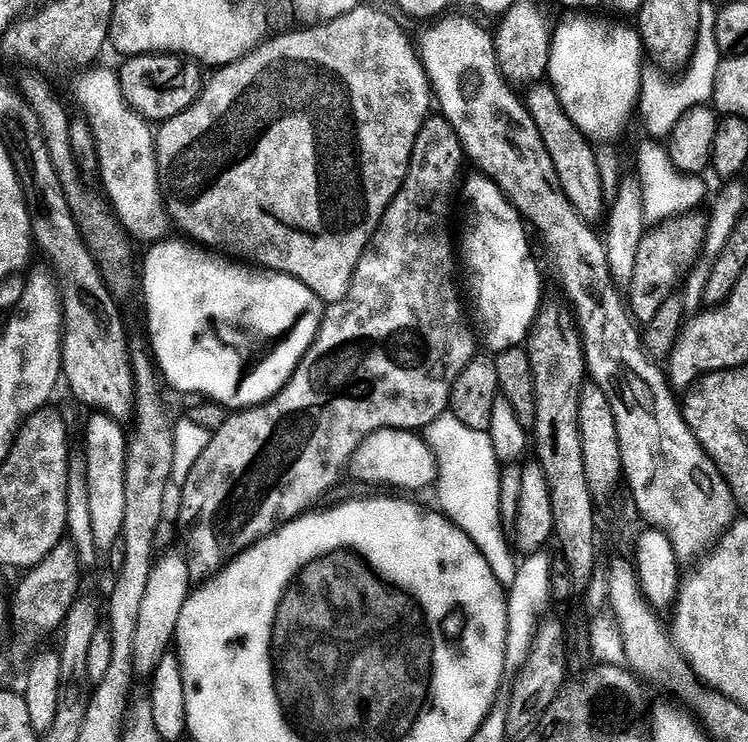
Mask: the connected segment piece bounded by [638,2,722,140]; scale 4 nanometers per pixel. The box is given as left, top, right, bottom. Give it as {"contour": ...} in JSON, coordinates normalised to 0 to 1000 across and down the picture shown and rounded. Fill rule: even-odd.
{"contour":[[[941,3],[937,8],[936,24],[934,24],[934,43],[932,49],[932,57],[926,75],[922,85],[918,88],[917,94],[908,104],[909,113],[906,119],[893,119],[882,113],[866,113],[862,112],[856,123],[856,132],[853,136],[853,151],[858,154],[860,162],[864,164],[864,173],[870,179],[870,185],[876,187],[886,187],[885,183],[894,183],[905,174],[904,167],[910,162],[912,156],[920,152],[922,148],[939,142],[952,137],[952,129],[956,119],[956,106],[959,105],[959,97],[965,82],[964,73],[961,70],[960,59],[957,57],[957,30],[959,30],[960,13],[957,8],[949,7],[949,3]]]}

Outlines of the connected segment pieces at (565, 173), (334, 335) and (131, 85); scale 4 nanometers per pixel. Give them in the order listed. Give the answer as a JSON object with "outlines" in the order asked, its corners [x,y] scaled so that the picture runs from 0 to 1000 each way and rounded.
{"outlines":[[[[733,113],[715,115],[707,124],[709,132],[703,135],[705,146],[717,164],[717,171],[725,183],[727,197],[739,218],[739,236],[746,241],[746,249],[751,259],[754,259],[767,279],[774,283],[781,295],[789,299],[795,299],[802,288],[806,290],[807,280],[803,280],[803,275],[807,270],[805,259],[802,232],[798,224],[798,216],[795,201],[791,202],[793,195],[790,190],[781,182],[775,173],[767,170],[765,162],[758,154],[755,154],[754,144],[750,143],[750,135],[745,129],[743,120]]],[[[588,154],[574,155],[572,162],[559,175],[559,186],[553,191],[553,208],[548,213],[548,229],[543,235],[540,248],[529,265],[521,272],[505,310],[499,315],[492,336],[484,342],[479,358],[471,371],[471,384],[460,404],[443,411],[432,422],[428,433],[428,447],[422,458],[409,472],[404,488],[393,499],[390,508],[382,515],[380,524],[365,539],[346,544],[344,550],[328,550],[303,562],[307,574],[337,574],[337,617],[334,617],[334,666],[353,663],[353,695],[358,695],[358,712],[369,716],[388,701],[410,691],[424,679],[422,674],[443,664],[456,651],[455,633],[469,621],[476,602],[491,590],[512,577],[536,580],[568,580],[583,565],[602,550],[604,522],[627,488],[638,484],[636,458],[620,433],[620,420],[615,416],[615,399],[610,395],[610,383],[604,371],[612,367],[612,350],[607,344],[607,329],[599,325],[599,295],[604,291],[604,261],[610,256],[610,241],[615,237],[615,225],[623,221],[623,212],[612,181],[603,173],[602,164]]],[[[203,71],[201,74],[172,77],[166,89],[158,94],[160,116],[167,139],[172,146],[180,147],[187,156],[201,164],[218,164],[250,148],[257,142],[270,123],[269,93],[263,88],[253,88],[250,97],[246,94],[247,86],[239,77],[223,71]]]]}

